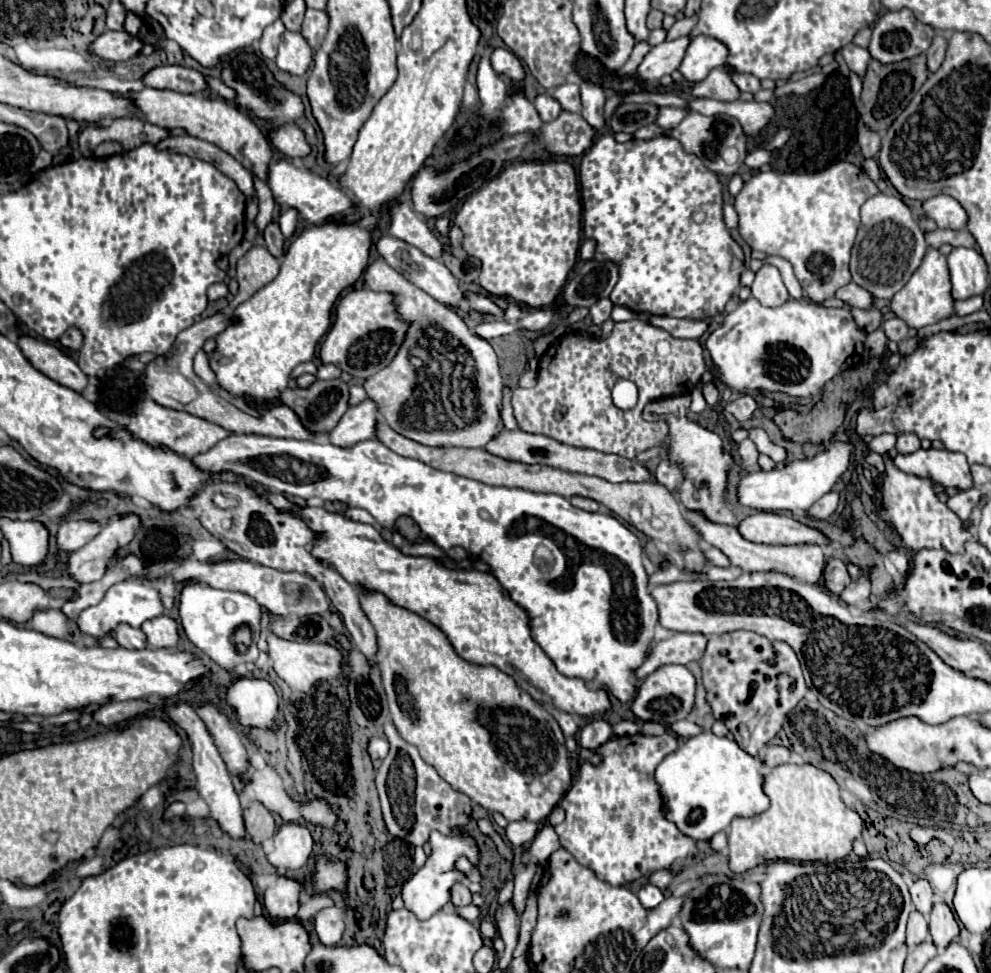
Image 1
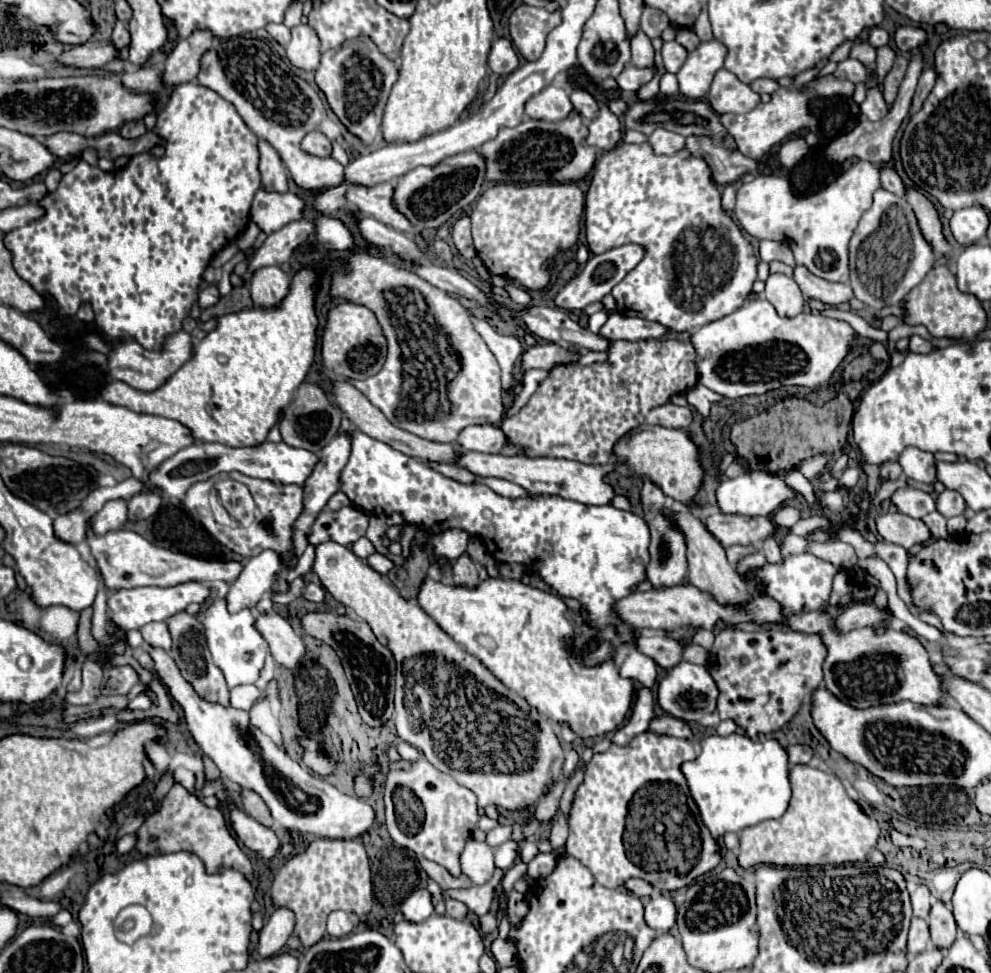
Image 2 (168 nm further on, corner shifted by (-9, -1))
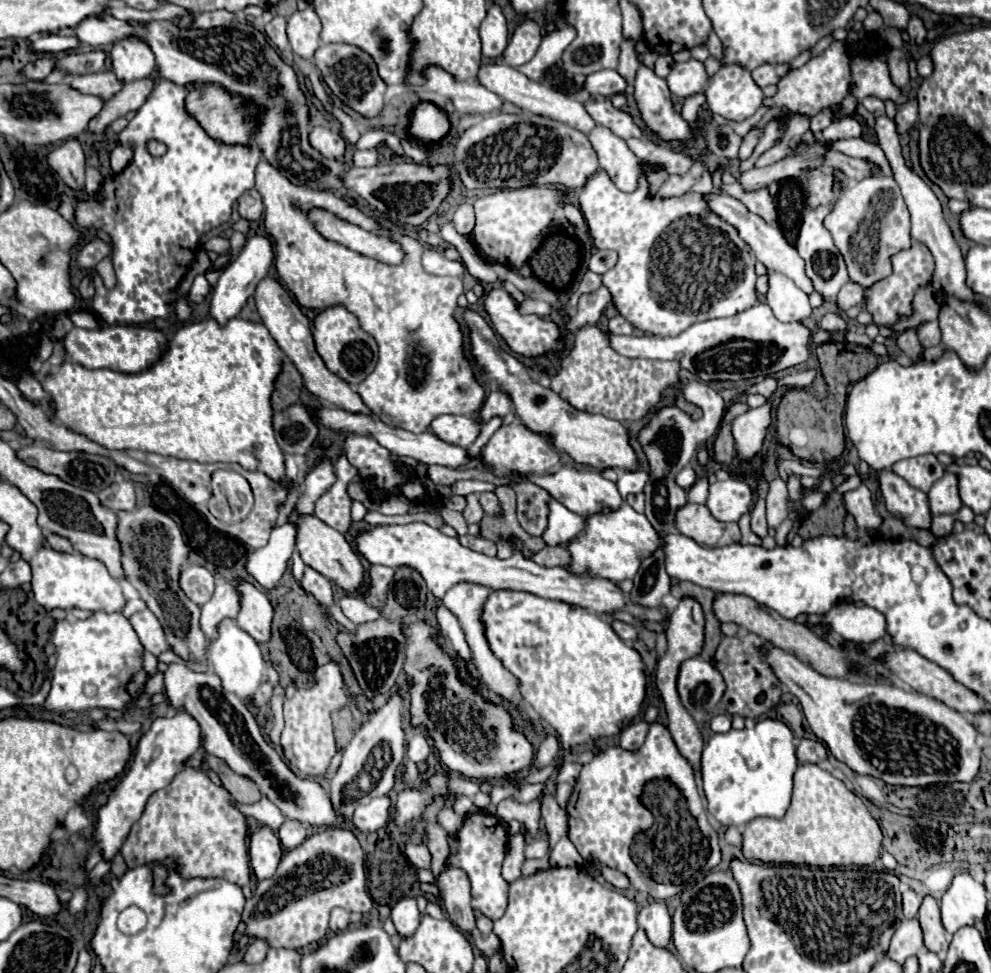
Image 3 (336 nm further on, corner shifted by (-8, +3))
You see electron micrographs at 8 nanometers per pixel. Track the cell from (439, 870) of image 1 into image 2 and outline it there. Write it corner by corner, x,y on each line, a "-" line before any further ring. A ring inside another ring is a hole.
417,889
413,895
409,895
403,901
401,911
403,911
405,919
409,919
409,921
425,921
435,911
431,893
427,889

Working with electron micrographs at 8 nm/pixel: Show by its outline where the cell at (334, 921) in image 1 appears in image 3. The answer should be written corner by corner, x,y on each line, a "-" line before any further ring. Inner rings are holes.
340,907
332,909
332,913
330,913
330,929
336,933
336,931
348,929
348,925
350,925
350,913
340,909

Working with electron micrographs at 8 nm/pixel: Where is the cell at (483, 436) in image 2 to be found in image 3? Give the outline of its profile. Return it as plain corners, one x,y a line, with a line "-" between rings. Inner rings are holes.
438,415
430,423
430,429
442,441
464,449
468,449
480,433
480,425
476,423
476,419
466,415

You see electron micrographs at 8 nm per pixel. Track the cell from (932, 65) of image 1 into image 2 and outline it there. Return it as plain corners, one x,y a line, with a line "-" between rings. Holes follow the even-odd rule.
931,65
931,67
927,67
927,69
923,69
923,73
921,73
921,77
919,77
917,91
915,91
915,97
913,97
913,107
911,107
911,113
913,113
913,111
919,111
921,103
927,99
929,91
933,89
935,79
937,79
937,73
935,73
935,67
933,67
933,65

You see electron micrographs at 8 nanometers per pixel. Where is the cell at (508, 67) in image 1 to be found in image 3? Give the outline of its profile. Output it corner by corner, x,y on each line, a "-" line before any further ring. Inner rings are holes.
490,3
488,7
488,15
480,25
480,41
486,59
502,57
502,51
508,43
508,27
498,3

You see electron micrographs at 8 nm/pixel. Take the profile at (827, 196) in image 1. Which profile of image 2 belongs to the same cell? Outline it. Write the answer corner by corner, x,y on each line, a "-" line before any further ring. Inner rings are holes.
859,161
851,165
847,171
843,171
831,185
825,189
811,193
811,195
797,195
791,187
791,181
787,177
777,175
759,175
751,183
743,183
737,191
737,207
735,215
741,223
741,227
755,239
771,239
771,241
785,241
789,239
789,247
795,255
795,263
807,267
813,275
827,279
827,281
839,281
849,283
849,239
861,219
861,215
871,207
875,189
881,187
881,175
879,167
871,165
869,161

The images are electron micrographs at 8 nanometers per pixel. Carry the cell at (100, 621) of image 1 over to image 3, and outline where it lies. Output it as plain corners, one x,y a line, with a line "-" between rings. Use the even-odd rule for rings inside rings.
190,565
190,567
186,567
182,571
180,585
182,585
182,591
188,595
188,599
194,601
200,607
200,605
204,605
212,597
214,577
204,567

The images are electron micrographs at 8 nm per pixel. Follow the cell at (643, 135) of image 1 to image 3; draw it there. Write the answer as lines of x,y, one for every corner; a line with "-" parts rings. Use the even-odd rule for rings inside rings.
592,99
592,101
584,103
584,107
598,125
608,127
614,135
618,135
622,139
630,139
630,137
640,139
640,137
644,137
642,129
632,121
632,117
626,111
616,109
610,103
610,99

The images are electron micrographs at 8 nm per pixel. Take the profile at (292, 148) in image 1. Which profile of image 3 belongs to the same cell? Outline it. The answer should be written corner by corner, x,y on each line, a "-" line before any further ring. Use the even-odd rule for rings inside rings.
314,127
310,131
310,145
326,159
342,159
346,153
346,141
342,135
328,127

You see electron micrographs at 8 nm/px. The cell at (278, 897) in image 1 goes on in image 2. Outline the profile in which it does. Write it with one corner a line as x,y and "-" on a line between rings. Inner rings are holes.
275,907
269,915
265,927
259,931
259,955
275,955
291,937
295,929
295,913
287,907

